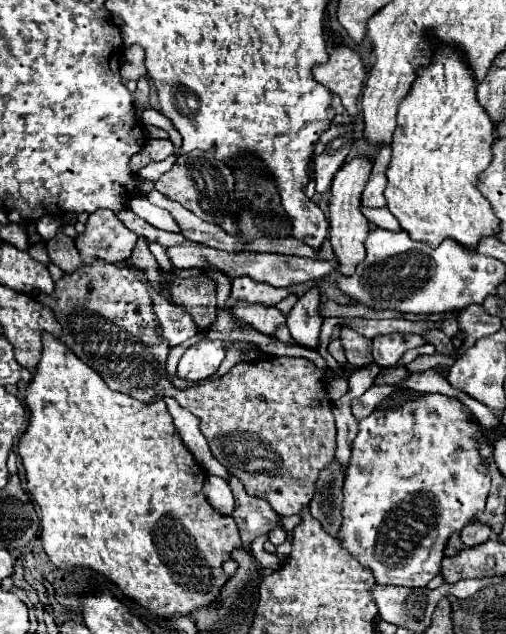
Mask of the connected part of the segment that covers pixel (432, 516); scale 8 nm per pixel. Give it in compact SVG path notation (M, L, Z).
M426 393L416 395L414 399L404 401L400 407L392 409L376 409L372 415L360 419L358 435L352 443L352 459L348 465L346 481L344 481L344 503L342 503L342 527L340 527L340 539L344 547L366 567L374 573L376 583L380 585L394 585L394 587L426 587L430 579L440 573L440 563L444 559L444 545L452 533L460 533L464 525L468 525L476 513L484 511L486 497L490 491L490 475L478 471L478 465L482 459L478 457L478 441L474 439L474 433L482 431L482 427L472 419L466 405L462 405L454 397L438 395L438 393Z

